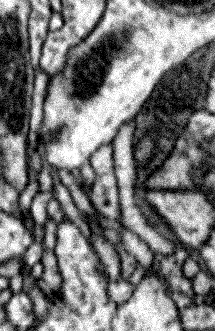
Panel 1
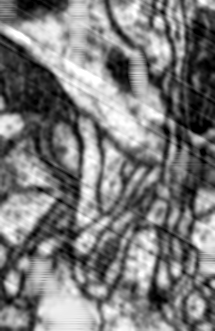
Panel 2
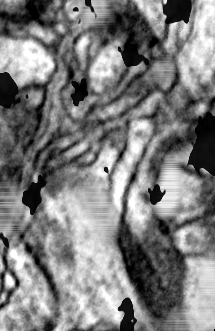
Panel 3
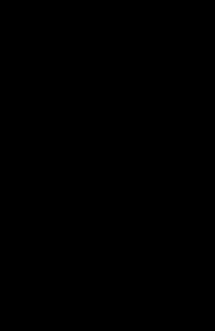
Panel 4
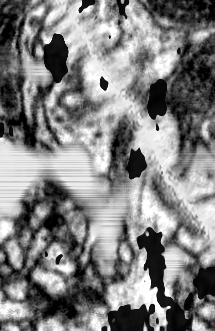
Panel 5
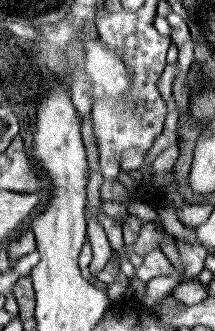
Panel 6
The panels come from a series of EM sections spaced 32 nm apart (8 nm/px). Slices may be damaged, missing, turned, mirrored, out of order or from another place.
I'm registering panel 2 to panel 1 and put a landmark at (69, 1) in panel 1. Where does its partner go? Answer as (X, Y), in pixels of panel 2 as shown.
(145, 1)

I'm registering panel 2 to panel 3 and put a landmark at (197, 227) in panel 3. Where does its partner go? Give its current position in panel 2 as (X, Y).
(2, 139)

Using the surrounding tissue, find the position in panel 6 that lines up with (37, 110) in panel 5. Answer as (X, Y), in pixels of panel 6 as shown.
(173, 116)

